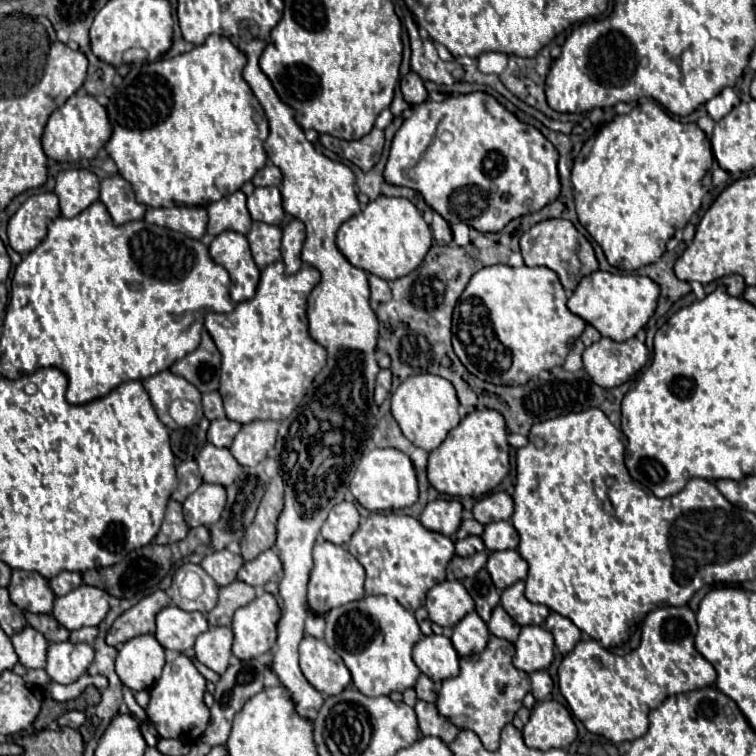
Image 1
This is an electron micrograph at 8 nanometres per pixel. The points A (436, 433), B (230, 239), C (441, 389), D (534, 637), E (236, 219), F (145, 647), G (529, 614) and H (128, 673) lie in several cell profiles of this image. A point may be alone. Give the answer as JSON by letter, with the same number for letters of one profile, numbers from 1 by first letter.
{"A":1,"B":2,"C":1,"D":3,"E":4,"F":5,"G":6,"H":5}

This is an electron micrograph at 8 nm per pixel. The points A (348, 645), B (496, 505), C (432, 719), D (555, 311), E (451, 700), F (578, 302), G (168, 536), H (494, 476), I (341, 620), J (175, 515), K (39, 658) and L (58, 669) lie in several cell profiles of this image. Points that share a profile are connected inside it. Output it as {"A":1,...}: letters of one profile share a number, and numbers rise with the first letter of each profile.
{"A":1,"B":2,"C":3,"D":4,"E":5,"F":6,"G":7,"H":8,"I":1,"J":7,"K":9,"L":10}

